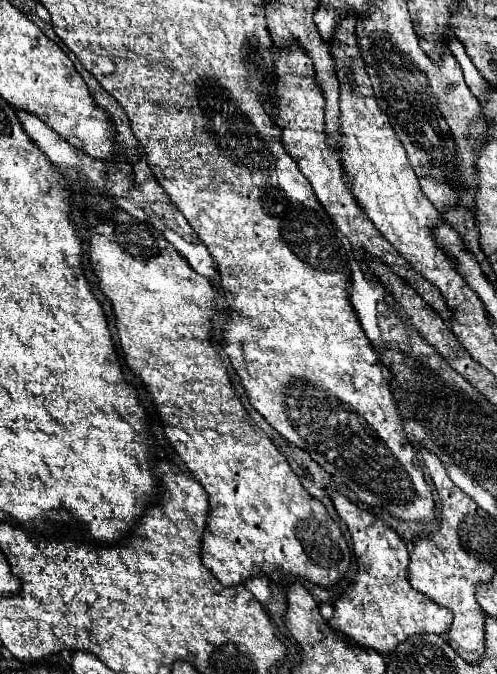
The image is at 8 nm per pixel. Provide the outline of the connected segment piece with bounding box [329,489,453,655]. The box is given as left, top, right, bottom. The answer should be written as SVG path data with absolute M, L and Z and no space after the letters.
M331 489L329 495L333 499L339 517L349 527L353 539L353 551L359 565L355 583L333 605L335 615L329 619L331 629L343 633L359 647L375 649L381 655L389 655L391 651L395 651L399 643L403 643L403 639L409 639L415 633L425 633L425 635L447 633L451 629L453 615L451 611L439 607L437 603L433 603L431 599L427 599L425 595L421 595L411 587L407 577L409 551L401 541L401 537L387 523L383 523L369 511L359 509L339 491Z

